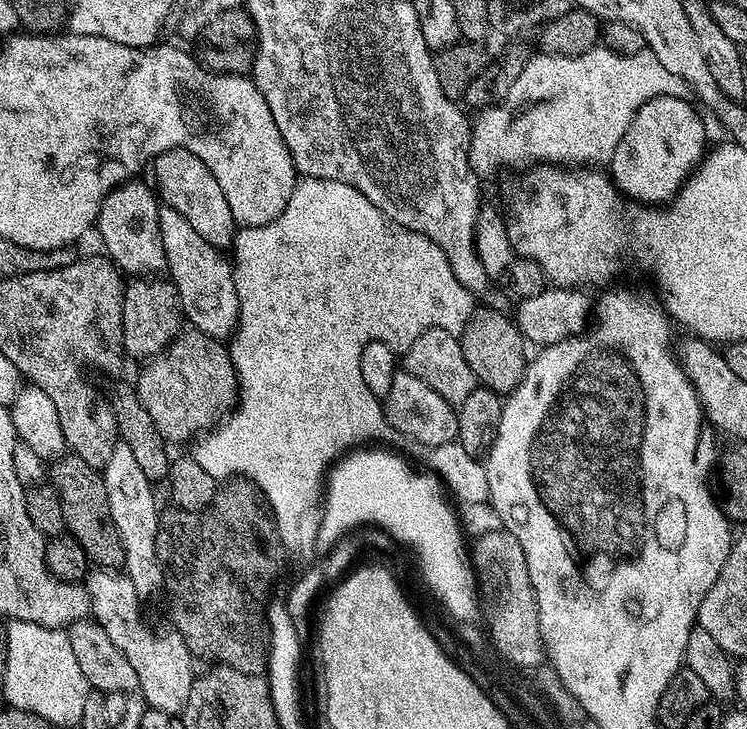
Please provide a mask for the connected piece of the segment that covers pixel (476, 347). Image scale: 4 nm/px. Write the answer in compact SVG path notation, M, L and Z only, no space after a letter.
M491 306L477 307L470 314L458 337L462 354L466 354L466 363L470 365L470 370L474 370L477 381L483 387L501 394L512 392L518 382L522 382L522 374L528 368L530 359L530 352L527 352L529 349L519 326L515 319L506 313L507 311Z

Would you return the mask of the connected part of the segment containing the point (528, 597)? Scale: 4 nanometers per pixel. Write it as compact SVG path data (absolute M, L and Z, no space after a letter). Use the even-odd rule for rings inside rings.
M503 530L477 536L473 544L476 545L470 548L472 567L476 569L478 595L486 613L486 632L491 645L509 665L539 669L545 663L546 653L538 626L534 586L530 586L530 570L526 570L522 546Z

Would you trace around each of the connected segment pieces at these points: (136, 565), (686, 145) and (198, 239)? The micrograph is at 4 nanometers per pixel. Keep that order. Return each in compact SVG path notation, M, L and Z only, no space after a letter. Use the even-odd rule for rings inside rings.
M118 442L114 446L114 454L110 454L110 462L102 470L106 498L110 502L110 518L114 518L114 526L118 526L124 551L123 571L138 586L144 584L163 585L164 568L158 562L156 553L156 531L160 521L160 512L156 508L156 496L152 493L153 481L142 474L130 446Z
M683 96L650 98L634 114L630 126L620 133L620 141L610 161L610 179L629 201L649 206L664 206L679 192L689 174L704 159L704 124L696 120L696 112Z
M161 207L158 230L162 230L162 246L168 259L166 272L178 290L185 321L218 341L231 337L240 317L240 303L238 290L234 290L229 257L227 260L221 249L210 246L210 242L206 242L206 238L202 238L202 234L198 234L198 230L173 208Z

